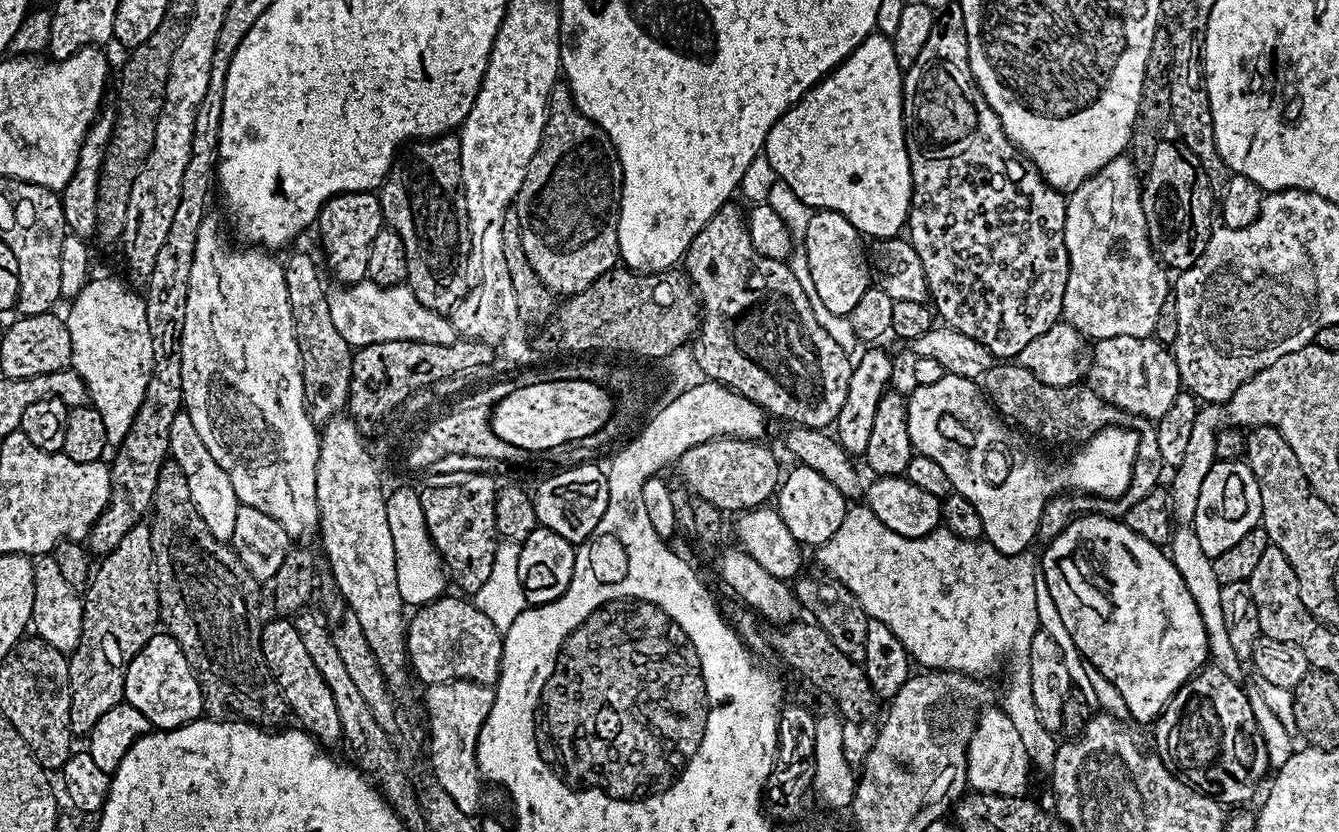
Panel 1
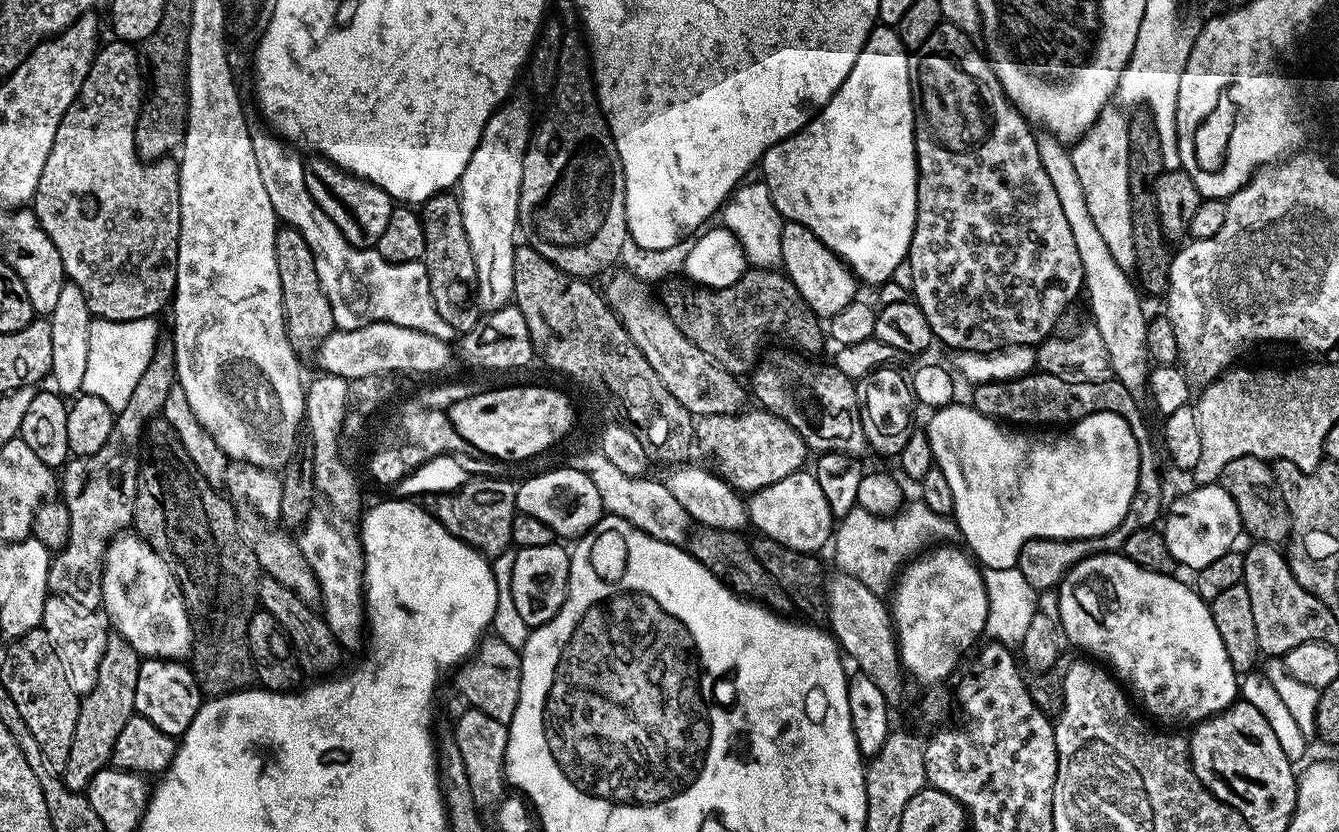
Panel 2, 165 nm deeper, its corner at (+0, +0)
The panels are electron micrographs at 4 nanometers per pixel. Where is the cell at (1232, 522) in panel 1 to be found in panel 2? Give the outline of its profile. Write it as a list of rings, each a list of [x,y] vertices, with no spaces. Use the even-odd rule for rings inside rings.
[[[1220,483],[1201,484],[1193,487],[1193,489],[1193,492],[1178,497],[1172,505],[1170,503],[1167,505],[1166,515],[1169,516],[1170,522],[1162,522],[1162,531],[1164,541],[1170,542],[1170,546],[1172,546],[1170,550],[1174,550],[1172,556],[1177,565],[1181,569],[1192,568],[1191,570],[1199,570],[1208,566],[1214,559],[1222,557],[1225,552],[1231,551],[1236,544],[1234,543],[1235,540],[1242,536],[1242,529],[1238,506],[1234,506],[1234,498],[1230,498],[1230,494]]]

